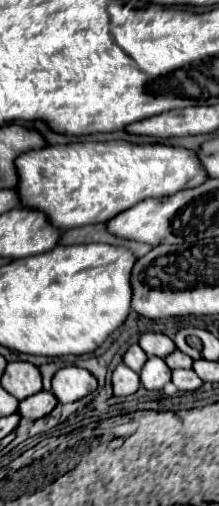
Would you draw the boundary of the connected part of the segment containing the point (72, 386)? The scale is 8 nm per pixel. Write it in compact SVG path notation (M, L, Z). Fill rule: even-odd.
M76 366L60 368L54 374L52 388L50 388L50 392L60 404L76 402L84 398L86 394L90 394L92 390L96 390L96 378L90 372L76 368Z

